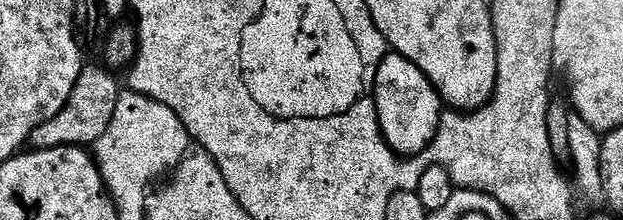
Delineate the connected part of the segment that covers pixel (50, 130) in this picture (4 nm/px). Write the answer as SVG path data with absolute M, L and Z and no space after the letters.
M84 65L81 76L77 76L77 84L73 84L73 92L65 108L61 108L61 112L57 112L53 120L45 120L45 124L31 133L29 142L34 149L48 150L62 146L91 148L105 134L105 128L109 128L109 120L113 120L113 108L117 106L121 87L115 79L118 77L106 65L98 65Z

